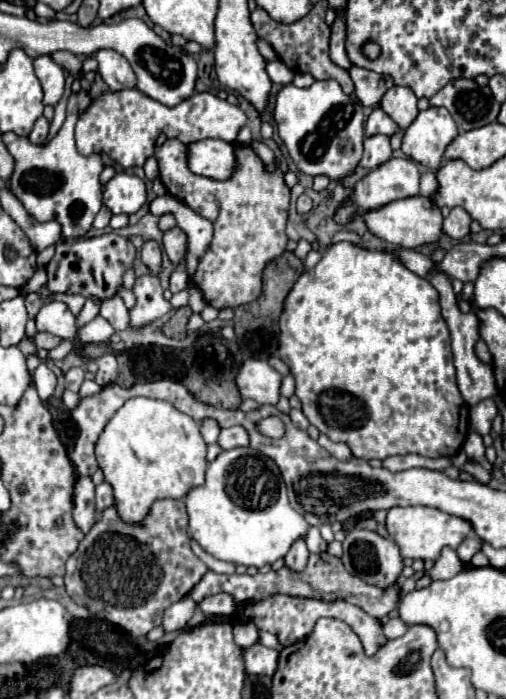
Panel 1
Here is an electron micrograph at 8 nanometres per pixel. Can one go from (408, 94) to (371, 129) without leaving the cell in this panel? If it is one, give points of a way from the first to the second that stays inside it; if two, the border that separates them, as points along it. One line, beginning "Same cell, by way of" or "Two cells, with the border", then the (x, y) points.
Two cells, with the border (380, 106), (398, 124), (399, 128)

